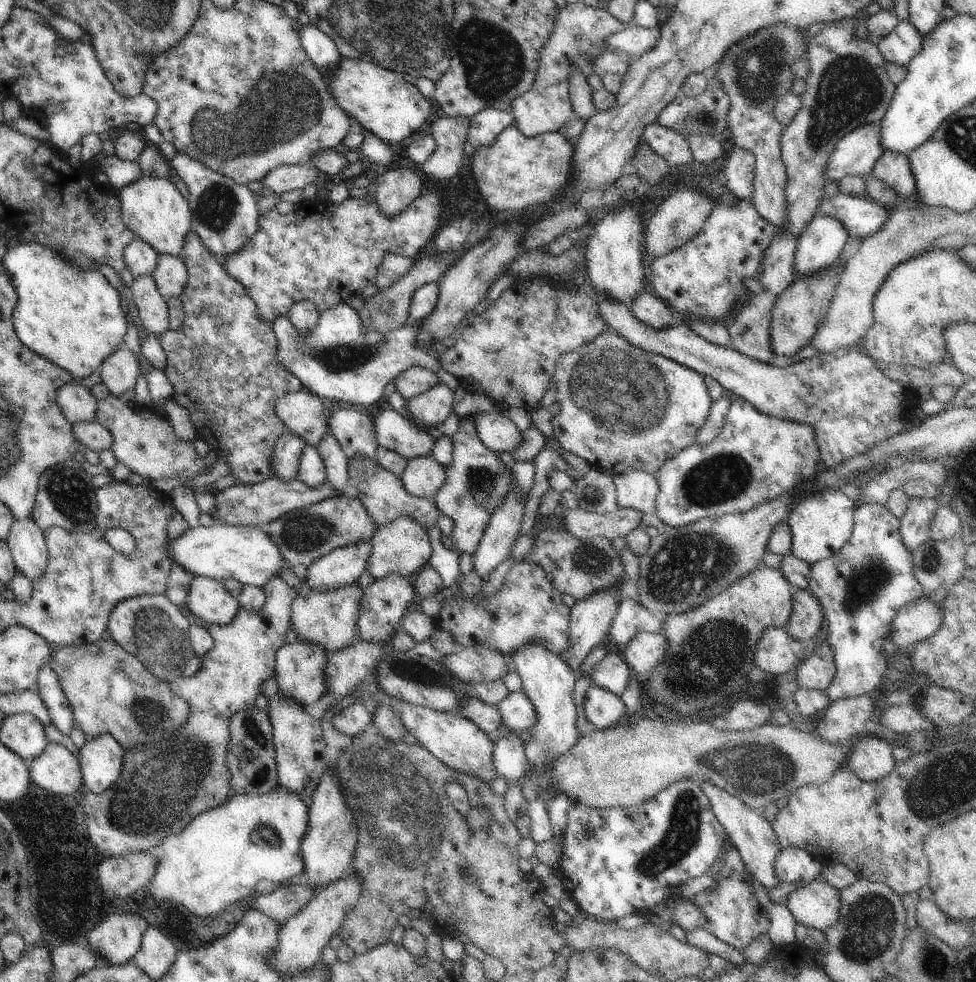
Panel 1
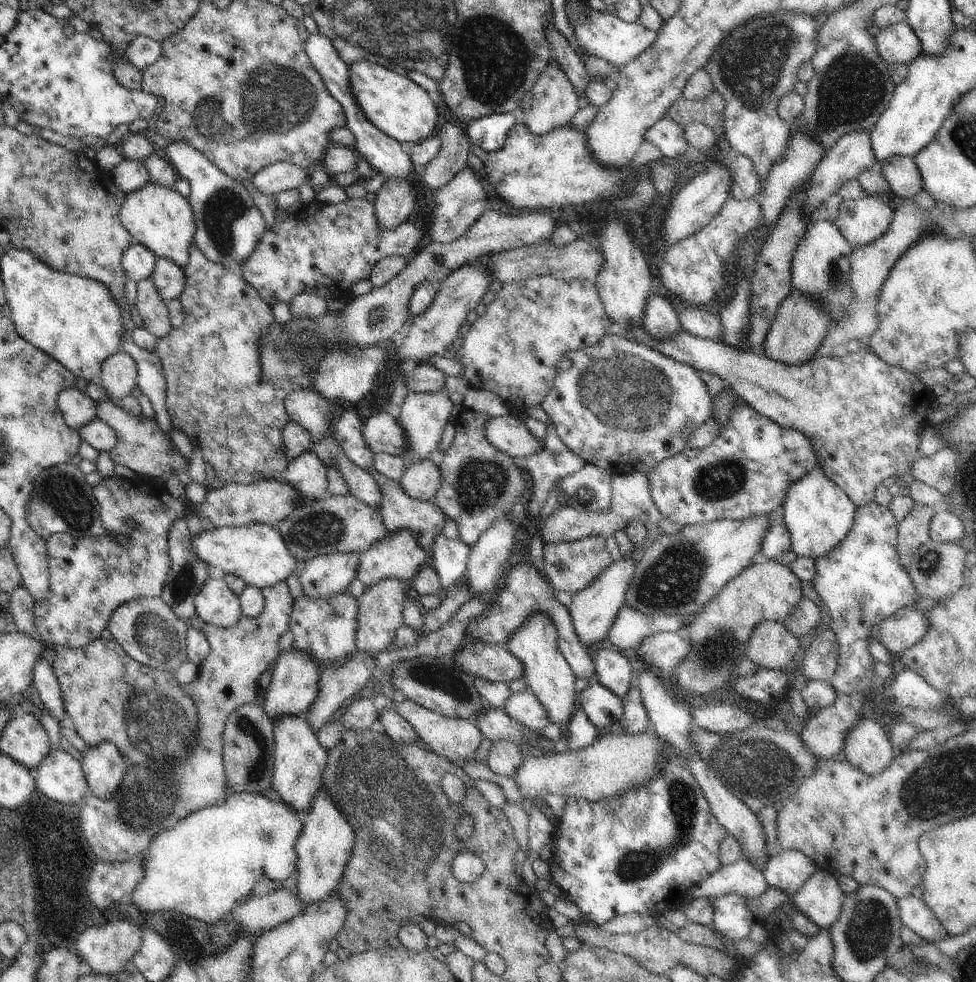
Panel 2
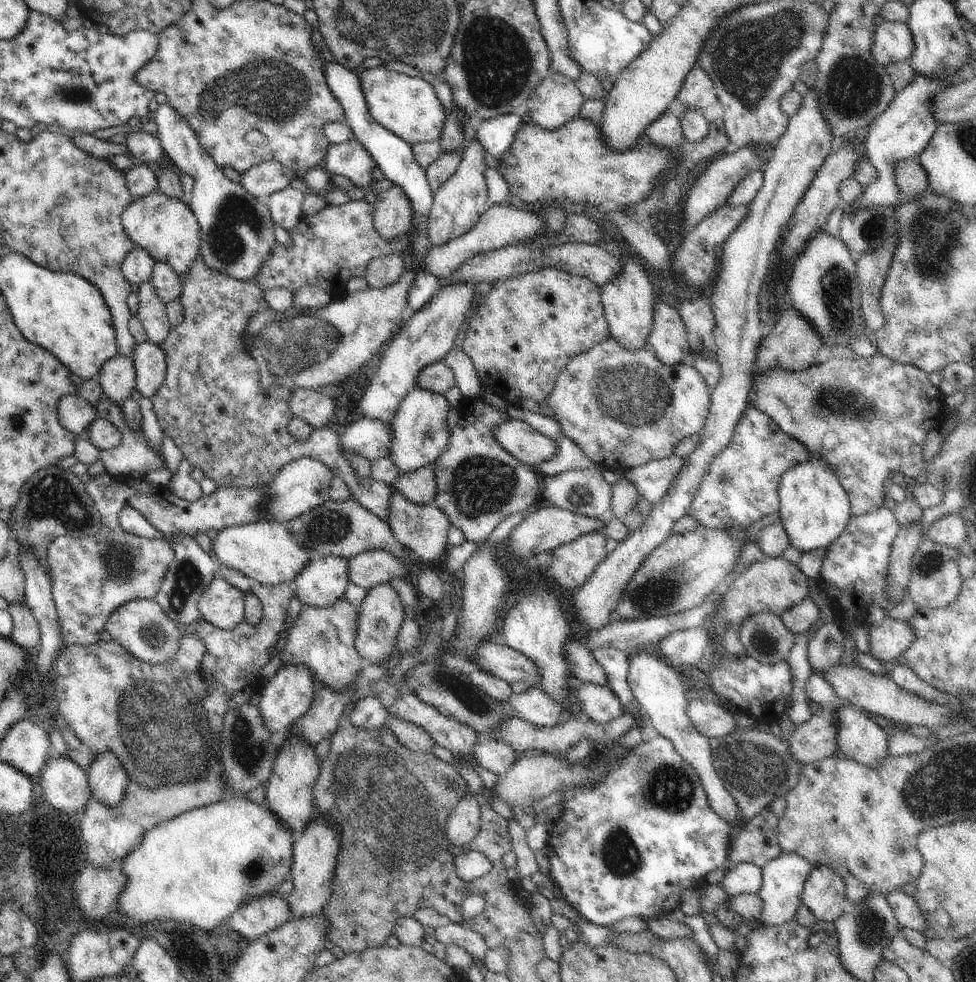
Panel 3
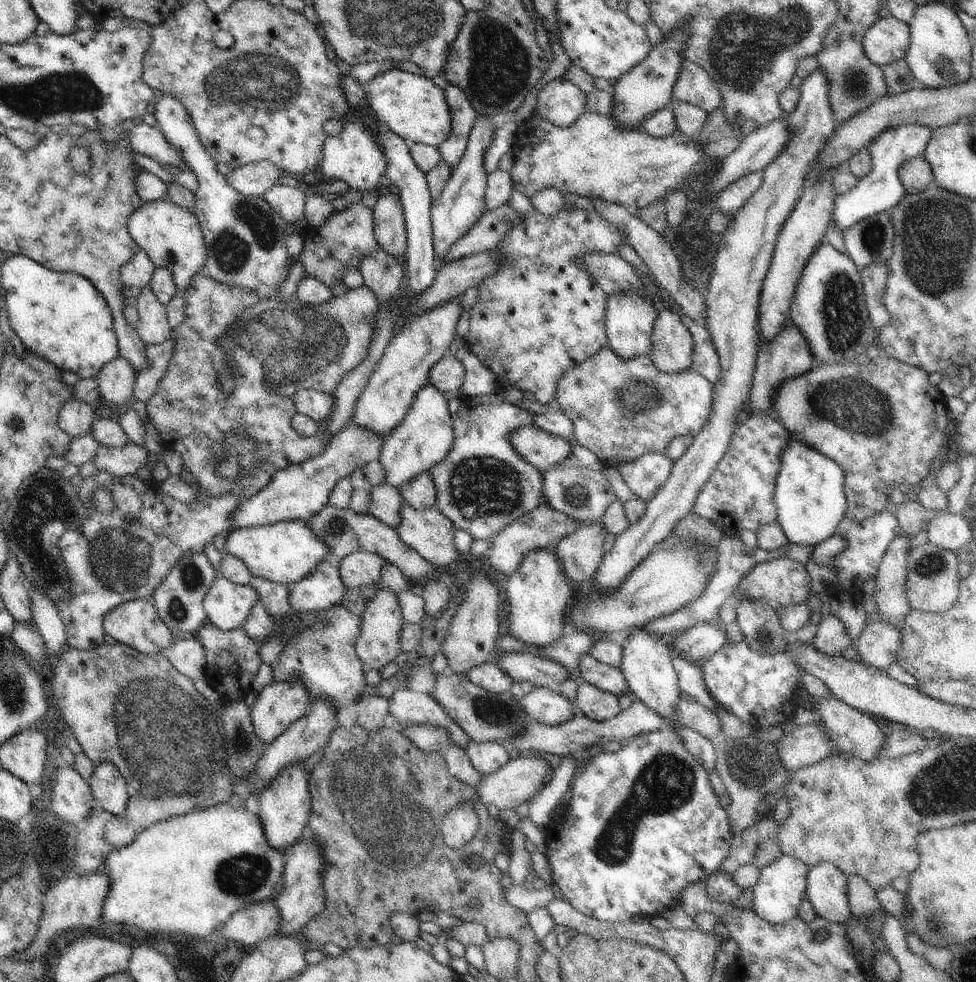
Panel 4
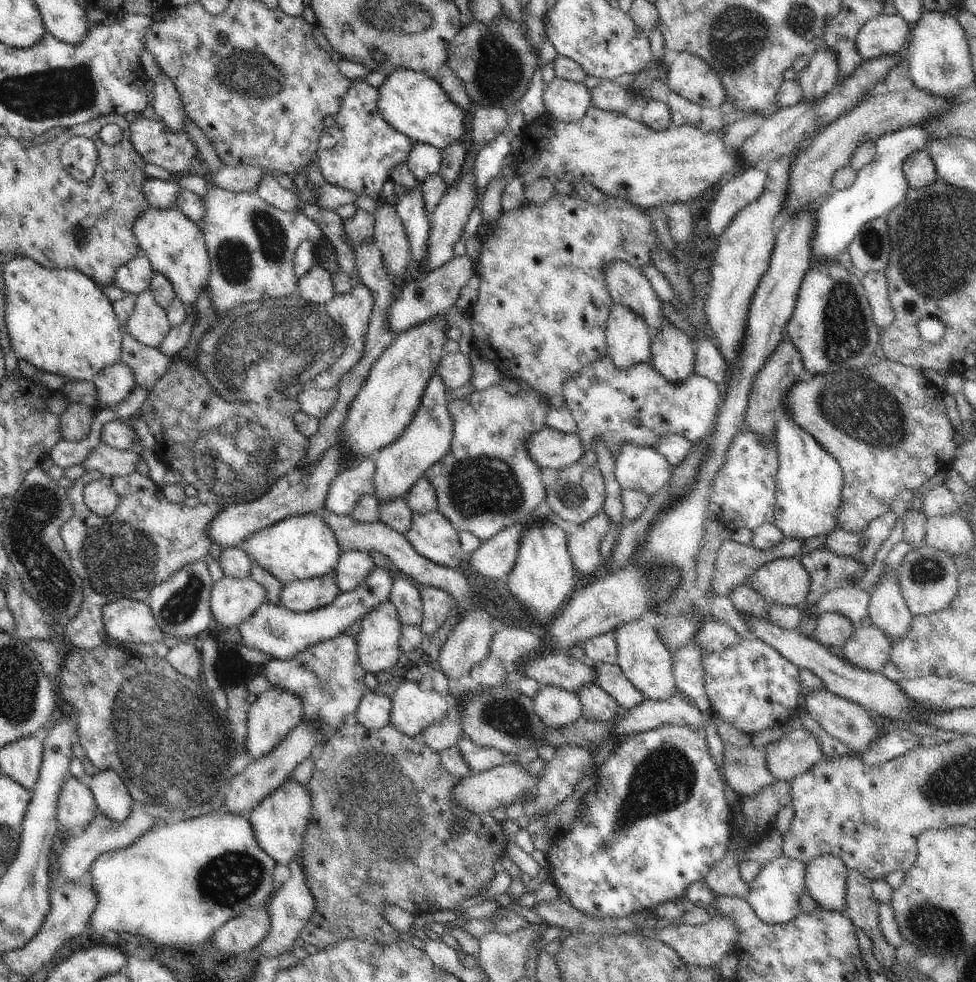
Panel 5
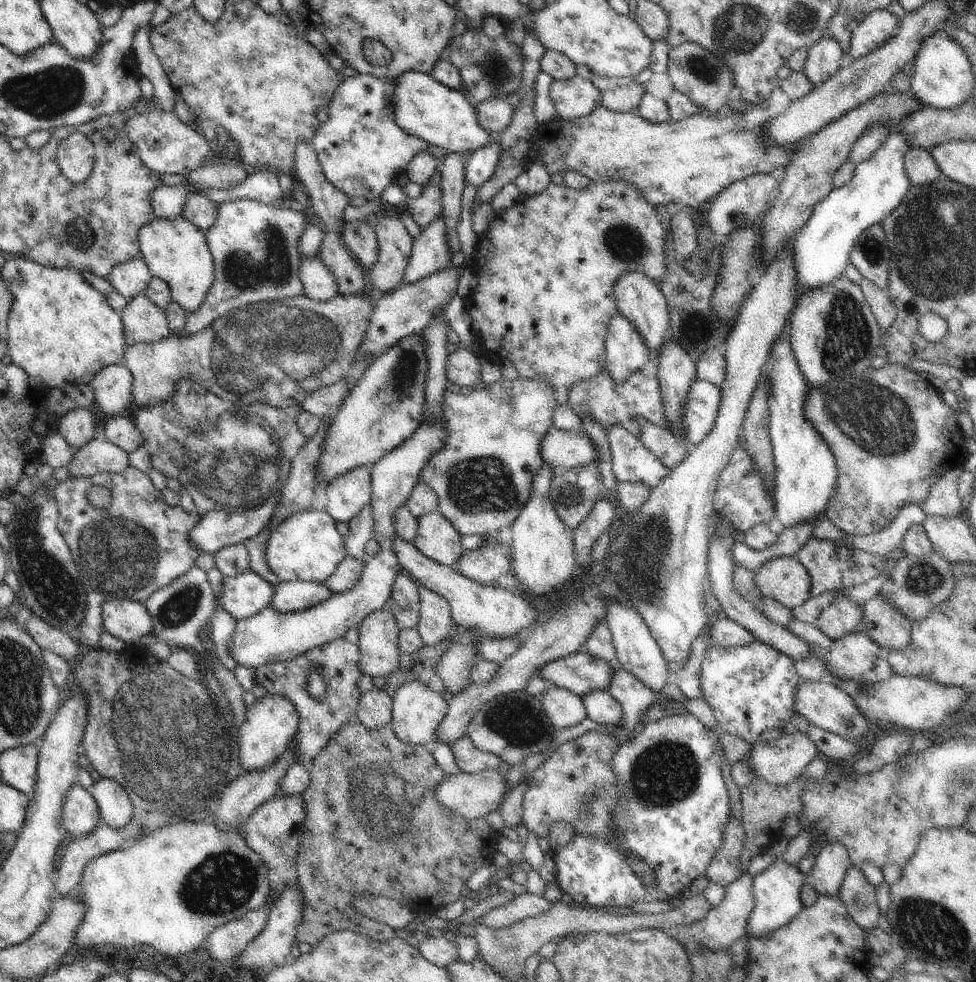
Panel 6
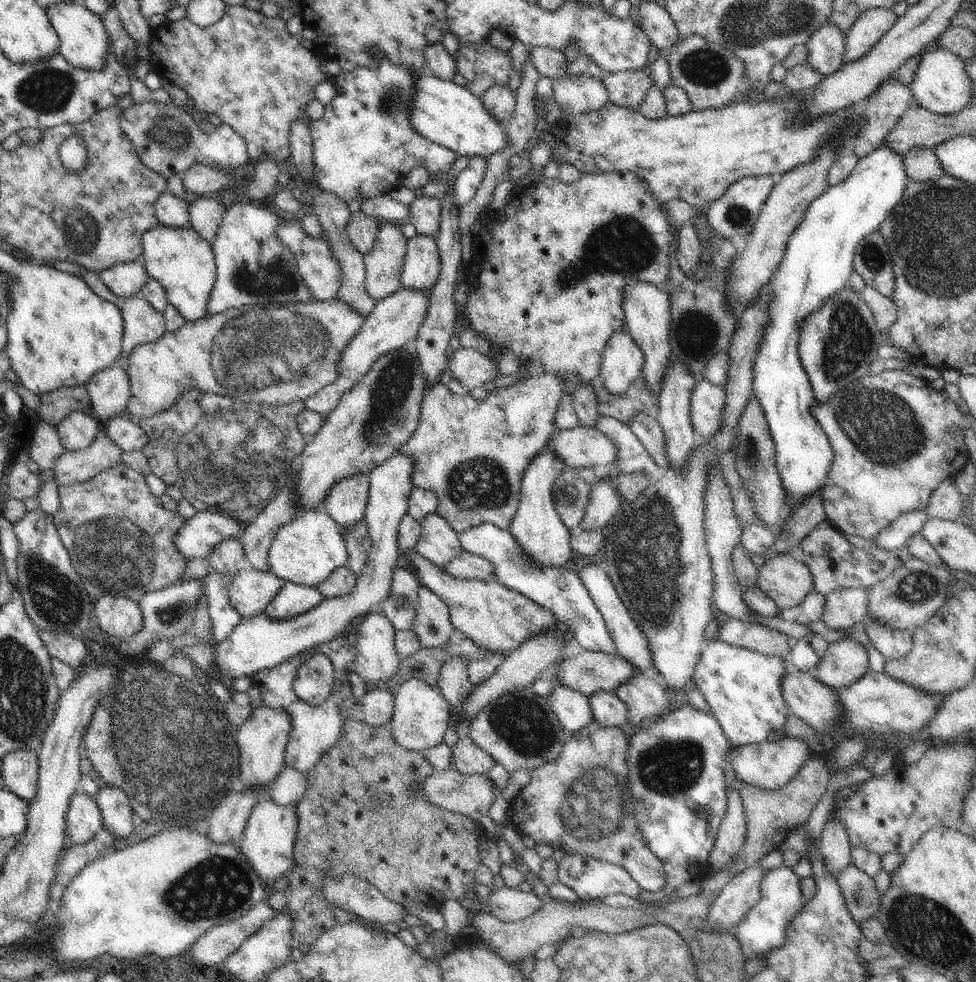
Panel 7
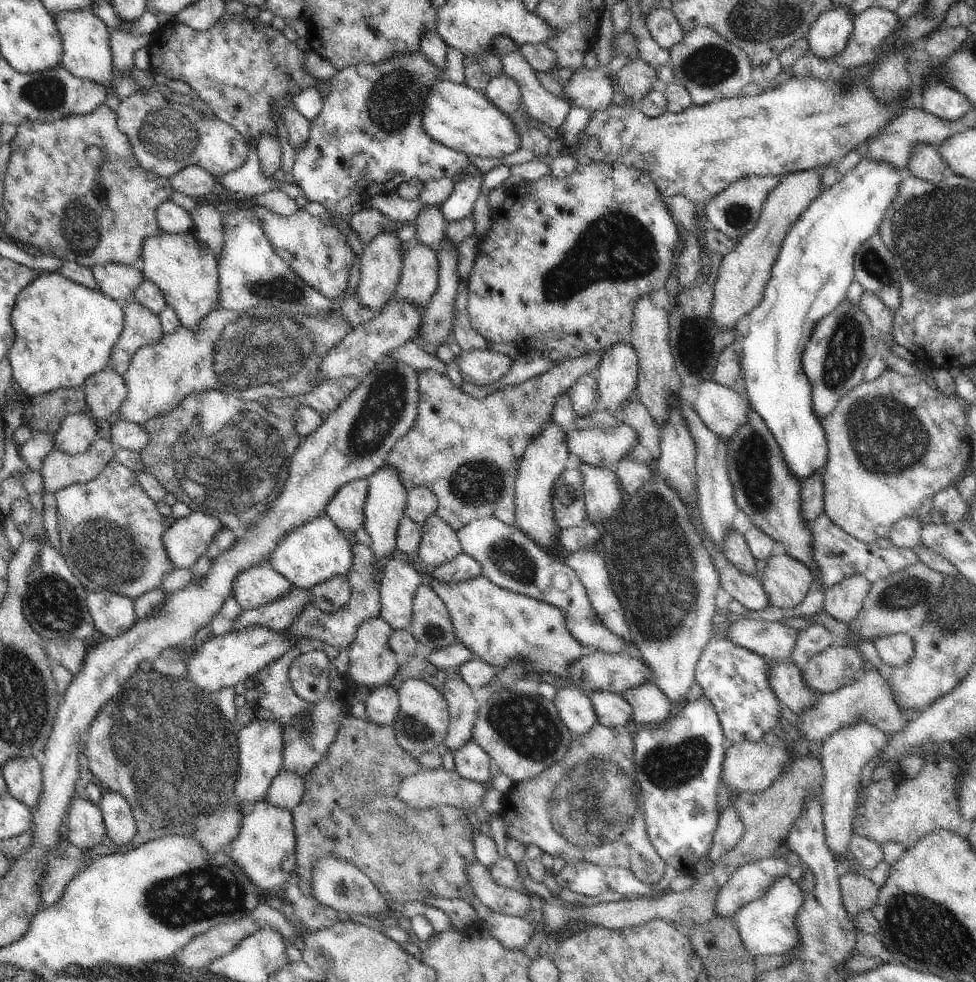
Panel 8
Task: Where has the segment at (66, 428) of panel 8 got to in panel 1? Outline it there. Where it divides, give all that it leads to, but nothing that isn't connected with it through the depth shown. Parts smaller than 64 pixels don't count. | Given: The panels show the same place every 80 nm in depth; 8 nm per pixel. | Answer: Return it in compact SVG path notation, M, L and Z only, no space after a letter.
M72 380L57 392L57 403L69 423L92 422L97 413L97 398L80 381Z

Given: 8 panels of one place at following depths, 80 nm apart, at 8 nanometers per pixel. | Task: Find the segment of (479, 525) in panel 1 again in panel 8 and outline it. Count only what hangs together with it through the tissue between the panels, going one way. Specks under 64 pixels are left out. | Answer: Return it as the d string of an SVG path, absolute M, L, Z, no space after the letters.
M607 347L604 351L593 351L587 353L574 360L564 361L563 363L554 365L551 369L546 372L539 374L538 376L529 378L526 382L515 387L507 387L496 391L494 394L488 396L484 400L477 400L471 397L468 393L462 391L462 389L455 387L448 375L440 374L434 369L420 369L418 373L419 378L419 403L418 403L418 414L414 423L414 426L410 429L410 432L406 433L390 451L390 454L386 457L386 464L394 465L400 473L403 485L409 491L412 487L423 486L429 488L437 496L437 511L435 512L442 520L445 520L454 532L458 532L461 528L464 528L467 524L483 519L484 517L496 517L507 525L515 524L515 480L518 474L518 467L521 463L521 458L525 453L525 448L529 447L529 444L533 442L535 437L543 431L543 429L549 425L553 420L553 410L555 402L558 400L560 395L563 395L572 386L572 383L586 373L595 373L603 354L609 349Z

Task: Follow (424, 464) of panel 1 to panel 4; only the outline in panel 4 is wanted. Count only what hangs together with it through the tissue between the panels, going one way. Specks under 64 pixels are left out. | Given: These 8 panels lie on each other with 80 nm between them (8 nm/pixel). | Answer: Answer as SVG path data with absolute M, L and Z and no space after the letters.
M423 472L415 476L410 482L399 486L404 502L421 511L434 506L437 497L437 488L430 473Z

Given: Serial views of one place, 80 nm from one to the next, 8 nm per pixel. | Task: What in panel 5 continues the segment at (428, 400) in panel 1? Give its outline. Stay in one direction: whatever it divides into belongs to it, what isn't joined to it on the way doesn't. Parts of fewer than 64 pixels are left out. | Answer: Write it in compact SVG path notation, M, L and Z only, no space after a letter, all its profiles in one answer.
M435 372L424 389L412 422L406 425L401 437L376 452L375 495L378 504L389 503L398 497L405 498L405 494L416 481L450 452L454 429L453 418L448 410L448 399L447 388L441 376Z

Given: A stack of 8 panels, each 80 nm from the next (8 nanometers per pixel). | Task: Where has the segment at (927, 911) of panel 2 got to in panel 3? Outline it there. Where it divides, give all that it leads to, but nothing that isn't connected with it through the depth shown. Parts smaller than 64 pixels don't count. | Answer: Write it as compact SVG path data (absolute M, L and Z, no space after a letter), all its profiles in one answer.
M894 891L886 896L901 929L923 933L929 929L926 917L913 896L904 891Z

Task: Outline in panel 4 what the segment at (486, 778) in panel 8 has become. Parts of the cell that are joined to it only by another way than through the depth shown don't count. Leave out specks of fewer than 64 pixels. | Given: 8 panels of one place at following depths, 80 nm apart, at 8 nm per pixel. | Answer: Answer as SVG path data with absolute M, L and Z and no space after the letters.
M470 741L465 752L470 758L472 766L483 776L496 772L502 768L510 759L508 753L510 747L506 744L500 744L492 741L477 743Z

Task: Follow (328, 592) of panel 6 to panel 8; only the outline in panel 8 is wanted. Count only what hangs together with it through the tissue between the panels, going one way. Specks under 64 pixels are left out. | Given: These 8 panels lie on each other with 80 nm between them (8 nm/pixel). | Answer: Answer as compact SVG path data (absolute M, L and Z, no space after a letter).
M292 585L285 595L278 597L274 602L254 610L241 611L233 631L257 624L282 632L291 626L308 605L312 604L314 604L313 596L309 589Z

